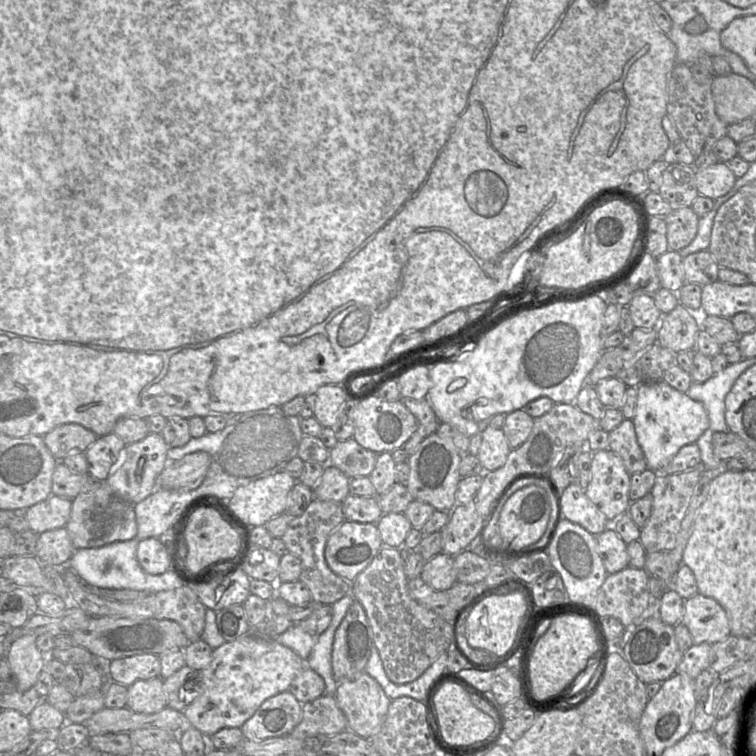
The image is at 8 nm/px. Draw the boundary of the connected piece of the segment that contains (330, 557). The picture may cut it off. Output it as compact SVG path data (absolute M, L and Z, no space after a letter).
M344 520L328 537L324 557L329 568L352 582L382 548L375 523Z

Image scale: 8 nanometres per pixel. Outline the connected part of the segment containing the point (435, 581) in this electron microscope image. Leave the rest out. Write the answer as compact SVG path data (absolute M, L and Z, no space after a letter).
M445 553L437 554L426 561L420 577L432 589L447 591L457 582L454 556Z

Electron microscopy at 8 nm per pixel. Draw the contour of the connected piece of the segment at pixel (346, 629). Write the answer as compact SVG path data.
M354 599L334 634L331 665L337 683L364 671L373 645L364 608Z

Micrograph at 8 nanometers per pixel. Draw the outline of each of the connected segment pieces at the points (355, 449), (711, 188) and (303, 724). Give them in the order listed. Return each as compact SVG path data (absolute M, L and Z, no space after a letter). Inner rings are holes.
M352 437L338 441L330 449L328 463L341 470L349 478L369 477L378 454L359 445Z
M720 161L705 168L696 169L695 172L698 193L713 200L728 193L736 178L727 164Z
M321 695L302 704L302 716L290 736L304 739L317 735L335 735L347 730L348 722L335 695Z

